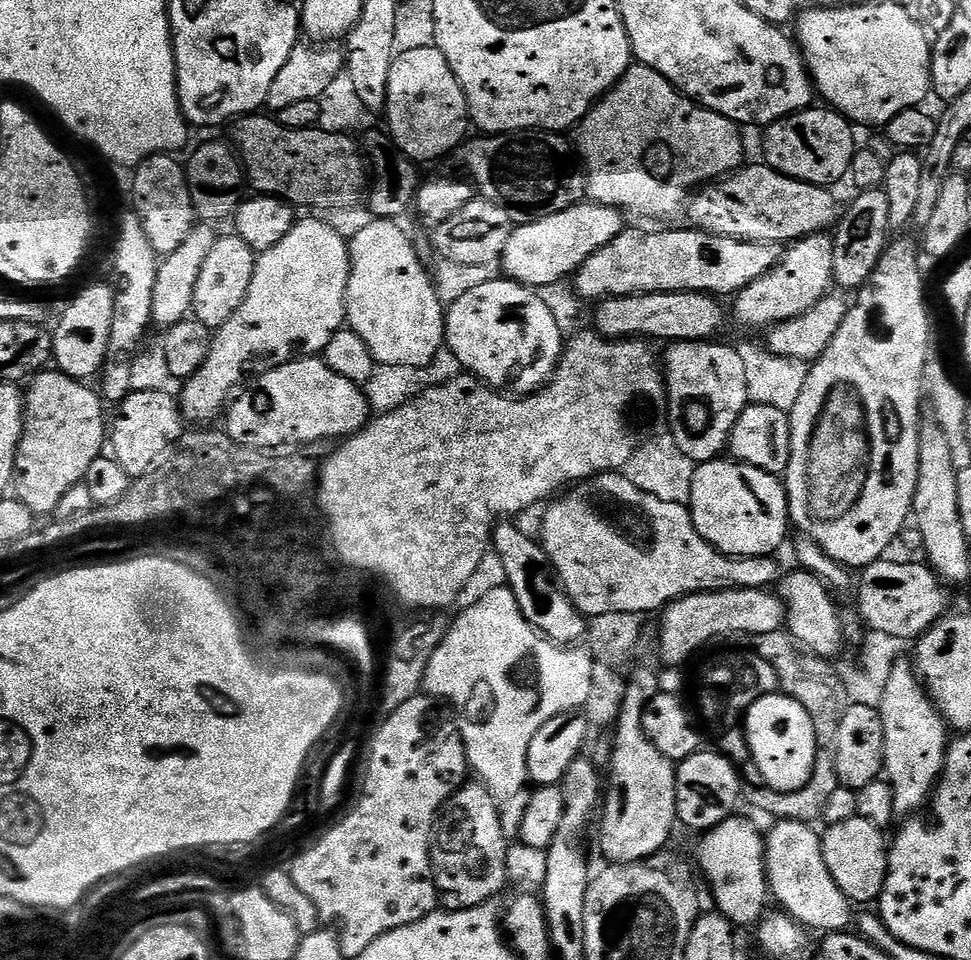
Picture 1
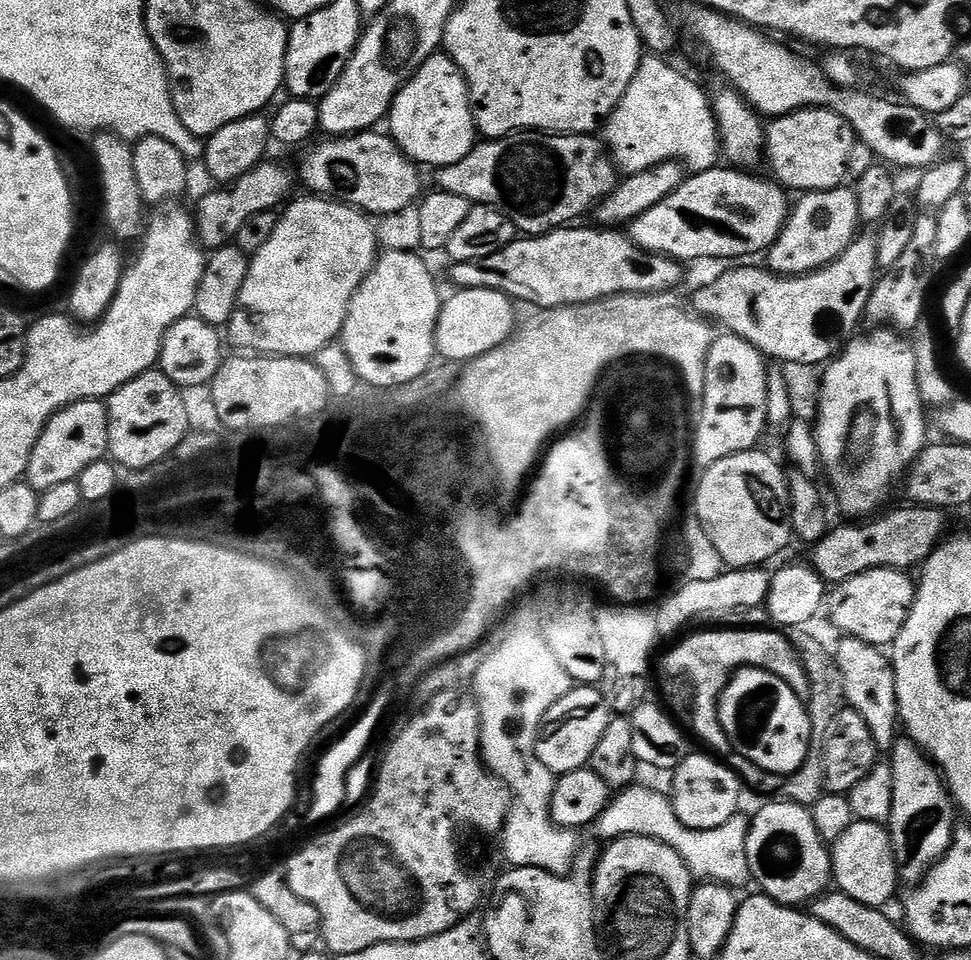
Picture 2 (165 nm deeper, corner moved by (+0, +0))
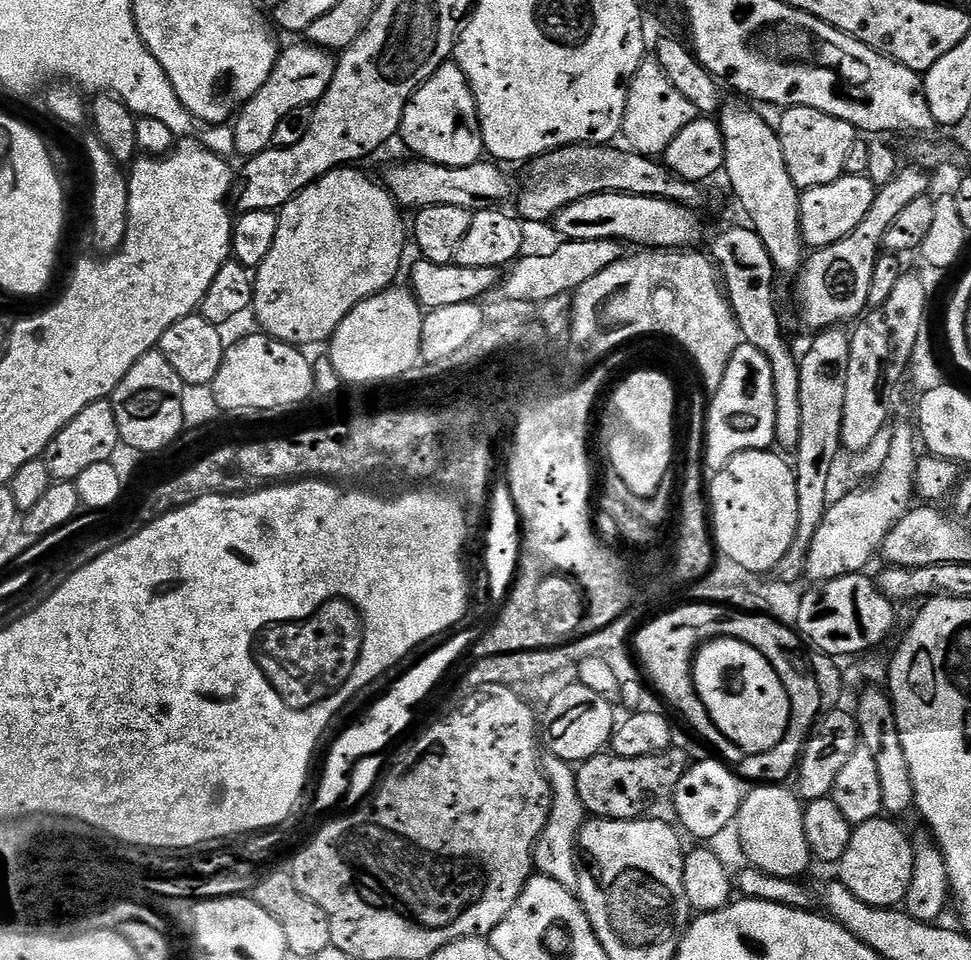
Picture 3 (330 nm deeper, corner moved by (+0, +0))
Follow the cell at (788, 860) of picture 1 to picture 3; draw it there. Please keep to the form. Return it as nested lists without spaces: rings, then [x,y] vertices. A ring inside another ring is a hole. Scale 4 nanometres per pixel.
[[[756,786],[743,797],[739,812],[741,826],[742,849],[745,851],[747,863],[753,868],[762,870],[766,874],[774,874],[774,878],[795,880],[803,877],[808,863],[813,863],[814,857],[810,846],[806,842],[804,829],[804,804],[798,799],[795,791],[784,786]]]

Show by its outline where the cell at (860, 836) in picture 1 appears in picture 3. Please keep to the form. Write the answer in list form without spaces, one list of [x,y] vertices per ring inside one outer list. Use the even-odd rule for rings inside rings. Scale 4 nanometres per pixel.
[[[877,818],[870,822],[855,825],[850,838],[850,846],[846,846],[846,854],[842,854],[838,865],[839,883],[846,885],[850,894],[854,894],[862,902],[875,908],[896,908],[903,905],[906,894],[910,890],[910,882],[914,878],[913,841],[899,828],[897,821],[892,818]]]

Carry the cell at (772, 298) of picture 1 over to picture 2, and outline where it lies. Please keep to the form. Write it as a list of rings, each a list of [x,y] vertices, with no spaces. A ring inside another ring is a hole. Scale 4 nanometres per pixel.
[[[851,187],[809,192],[797,200],[800,201],[795,201],[780,237],[766,253],[767,267],[778,276],[805,276],[825,268],[852,245],[858,235],[856,227],[862,224],[858,198]]]

